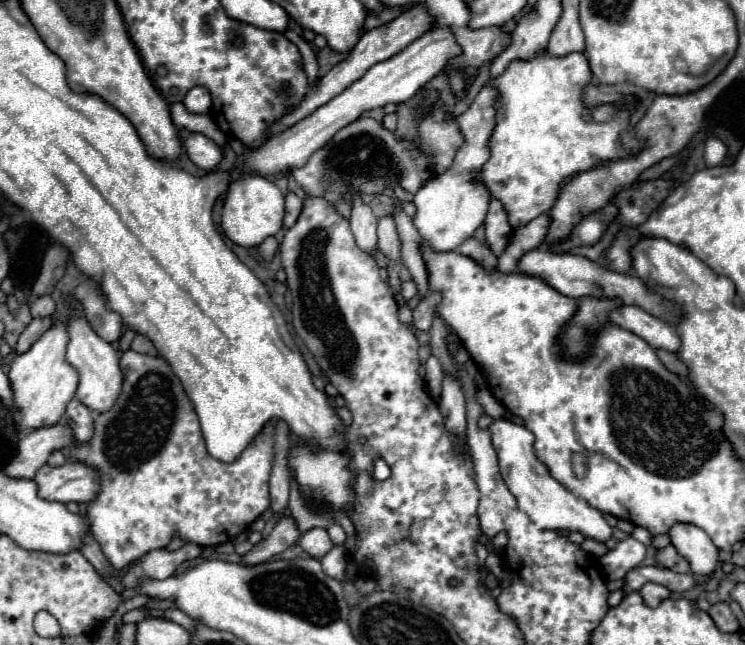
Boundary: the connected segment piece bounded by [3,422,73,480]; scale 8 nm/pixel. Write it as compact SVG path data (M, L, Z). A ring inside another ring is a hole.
M55 424L53 428L39 428L37 432L25 434L19 440L17 456L3 468L9 478L31 480L53 450L63 450L73 444L73 434L67 424Z

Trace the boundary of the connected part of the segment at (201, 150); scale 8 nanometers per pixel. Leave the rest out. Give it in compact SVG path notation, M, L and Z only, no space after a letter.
M189 134L187 136L187 154L193 160L193 164L197 164L203 170L215 170L217 164L223 158L223 152L217 144L213 144L213 140L209 140L207 136L201 134Z

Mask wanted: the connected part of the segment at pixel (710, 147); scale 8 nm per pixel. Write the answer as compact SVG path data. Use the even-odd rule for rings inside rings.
M713 136L707 138L707 142L705 142L705 162L707 162L707 166L721 164L725 154L727 154L727 148L719 138L713 138Z

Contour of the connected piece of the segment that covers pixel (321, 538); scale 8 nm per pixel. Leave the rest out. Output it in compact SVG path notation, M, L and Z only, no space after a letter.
M313 528L313 530L305 532L305 534L299 538L299 546L301 546L309 556L321 560L321 558L333 548L333 542L329 540L327 530Z

